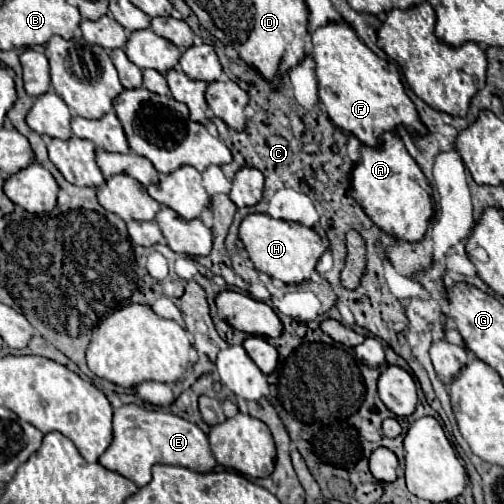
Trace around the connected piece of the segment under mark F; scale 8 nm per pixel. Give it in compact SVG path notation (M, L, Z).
M330 21L312 31L312 57L316 63L318 97L334 125L356 135L368 147L378 147L380 135L386 131L396 133L400 125L412 133L426 133L414 103L402 87L396 63L372 53L348 23Z

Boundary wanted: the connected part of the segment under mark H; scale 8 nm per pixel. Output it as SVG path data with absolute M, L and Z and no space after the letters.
M262 213L248 215L242 221L240 241L244 243L256 271L262 271L274 279L280 279L286 285L306 283L310 279L318 259L326 251L326 245L322 243L320 235L314 229L304 227L300 223L272 219L270 215L262 215Z

